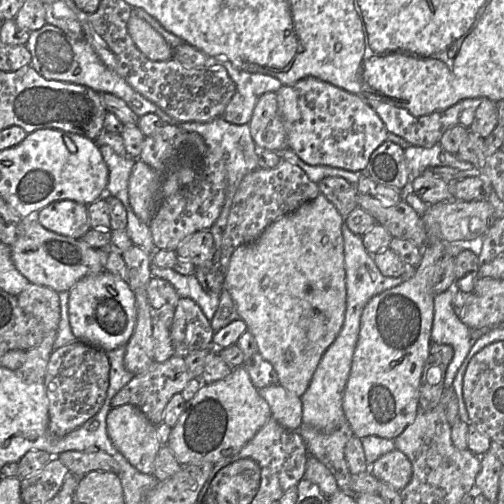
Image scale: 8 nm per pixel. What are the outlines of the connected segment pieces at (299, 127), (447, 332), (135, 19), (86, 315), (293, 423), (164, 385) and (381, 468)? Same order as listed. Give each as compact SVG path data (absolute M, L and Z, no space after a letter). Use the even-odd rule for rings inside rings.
M314 76L283 85L276 92L287 148L311 165L364 171L373 151L387 139L388 130L378 114L357 94Z
M455 282L445 291L436 293L433 298L433 322L431 341L450 345L453 356L450 360L444 379L444 387L452 387L455 375L470 349L471 331L455 314L452 298L457 290Z
M131 13L127 30L136 47L152 61L164 61L173 57L173 48L148 22Z
M104 270L80 279L69 291L68 315L76 340L111 351L126 346L136 324L135 297L120 277Z
M279 383L258 388L271 410L271 416L286 428L297 430L302 424L302 402L299 396Z
M173 355L165 362L154 362L146 372L134 375L112 398L111 406L134 405L144 413L150 422L158 425L163 422L163 412L171 397L180 394L191 379L192 376L187 370L184 357Z
M396 449L375 460L369 465L369 471L397 491L403 489L412 477L411 462L404 453Z

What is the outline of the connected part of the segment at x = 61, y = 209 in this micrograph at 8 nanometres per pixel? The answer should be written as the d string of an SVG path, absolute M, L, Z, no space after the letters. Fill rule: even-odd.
M68 199L48 204L34 217L45 229L74 239L81 238L91 228L87 205Z

